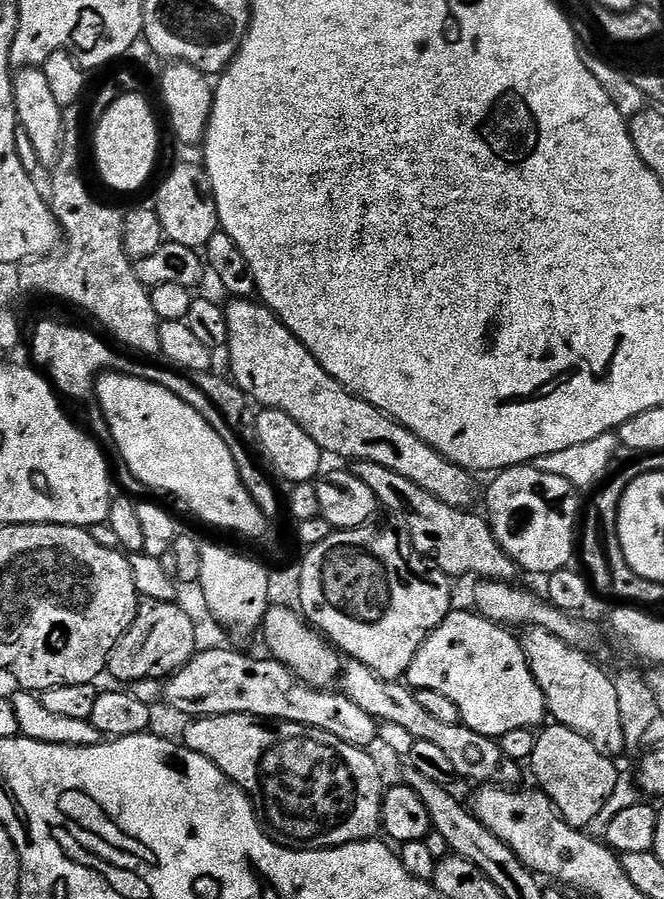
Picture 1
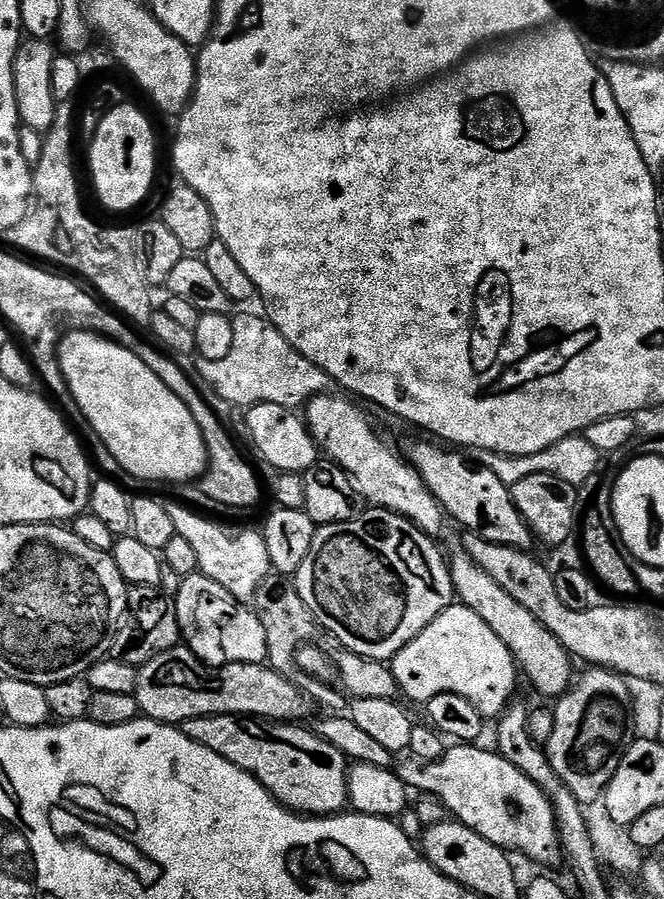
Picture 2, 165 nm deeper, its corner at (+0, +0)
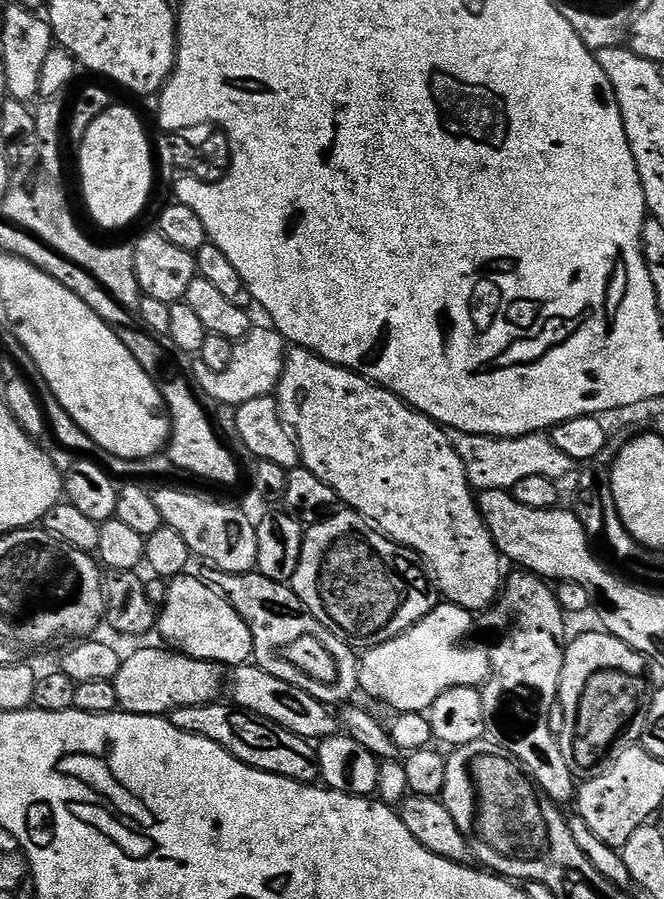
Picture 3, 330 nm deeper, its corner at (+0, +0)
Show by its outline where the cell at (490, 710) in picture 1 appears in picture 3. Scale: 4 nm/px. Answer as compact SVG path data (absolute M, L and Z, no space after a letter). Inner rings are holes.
M437 603L426 618L390 642L371 645L359 657L359 691L373 696L380 704L393 708L393 713L427 713L440 695L455 687L479 689L488 678L488 654L483 647L467 648L464 639L474 632L474 616L462 606Z

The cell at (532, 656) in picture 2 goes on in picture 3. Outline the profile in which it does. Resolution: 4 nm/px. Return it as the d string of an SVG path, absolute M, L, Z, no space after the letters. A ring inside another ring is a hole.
M293 347L285 355L284 372L281 374L280 383L275 388L274 399L285 424L294 429L296 442L300 445L300 459L303 467L318 474L318 478L322 478L322 482L326 482L326 486L333 488L338 494L341 505L347 506L351 511L363 516L365 520L379 528L384 535L389 536L395 544L403 544L404 547L412 549L426 565L427 571L434 577L435 587L447 603L462 606L473 614L479 614L496 603L496 598L500 595L502 587L502 575L500 576L502 557L496 550L496 543L492 541L490 530L484 525L472 483L466 478L466 468L462 466L462 458L458 458L454 446L450 446L448 432L441 425L437 424L435 420L431 420L426 414L422 414L417 408L411 408L390 390L380 388L373 380L368 380L365 376L350 371L349 368L339 368L336 364L326 362L320 356L315 356L313 352L307 352L305 348Z

